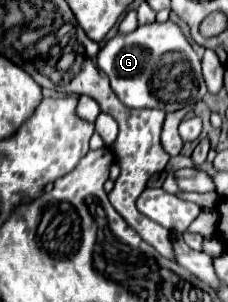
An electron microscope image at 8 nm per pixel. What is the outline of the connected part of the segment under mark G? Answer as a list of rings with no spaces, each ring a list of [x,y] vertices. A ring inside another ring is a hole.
[[[172,20],[150,22],[146,26],[138,26],[130,34],[116,34],[100,50],[98,62],[100,68],[108,74],[112,90],[128,108],[160,108],[164,112],[174,112],[184,106],[196,104],[204,98],[204,94],[208,94],[200,58],[182,34],[180,26]]]

